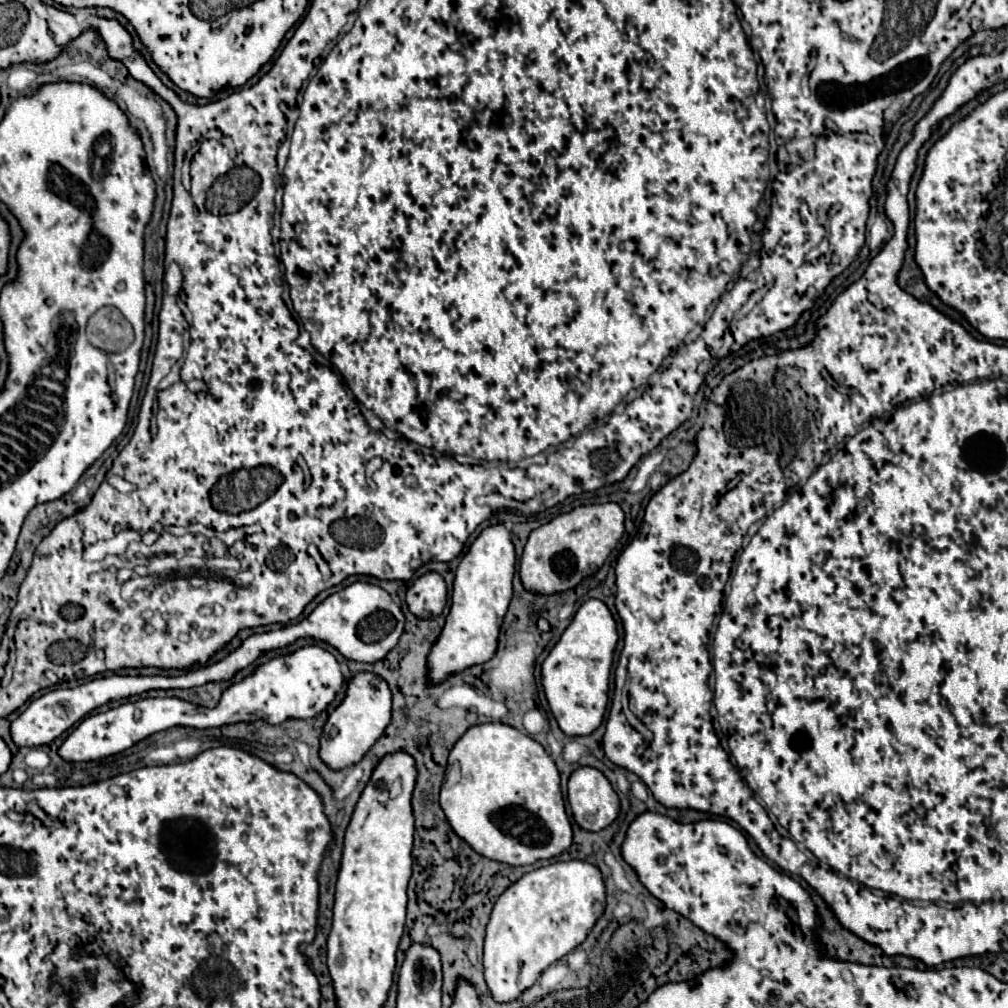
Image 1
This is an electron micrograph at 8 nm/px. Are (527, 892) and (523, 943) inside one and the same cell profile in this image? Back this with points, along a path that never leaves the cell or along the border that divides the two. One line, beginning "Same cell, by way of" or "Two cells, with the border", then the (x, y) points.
Same cell, by way of (529, 918)

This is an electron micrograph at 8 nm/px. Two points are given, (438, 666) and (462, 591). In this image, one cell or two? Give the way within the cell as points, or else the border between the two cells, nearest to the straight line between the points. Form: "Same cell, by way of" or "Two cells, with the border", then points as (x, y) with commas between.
Same cell, by way of (455, 627)

